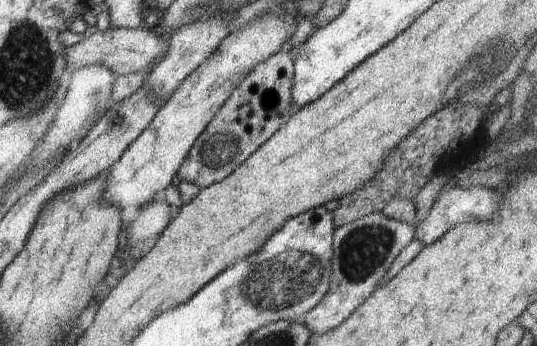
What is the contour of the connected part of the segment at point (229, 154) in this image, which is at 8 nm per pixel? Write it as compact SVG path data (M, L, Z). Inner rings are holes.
M278 51L240 81L179 166L177 173L181 180L188 180L200 189L224 180L286 124L298 110L293 107L292 98L293 61L291 52Z

